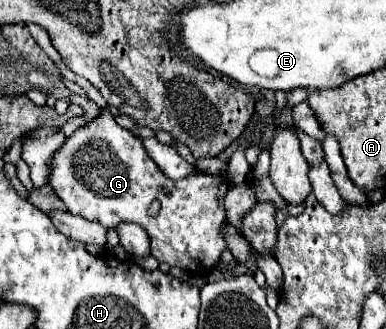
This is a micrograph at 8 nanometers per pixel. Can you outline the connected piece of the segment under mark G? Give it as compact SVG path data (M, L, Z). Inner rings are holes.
M105 109L101 111L101 115L97 119L93 119L85 127L77 129L69 139L65 139L63 147L59 149L59 155L55 155L55 163L51 163L51 165L53 165L53 173L51 173L49 185L63 199L69 213L81 215L89 221L99 221L107 229L115 229L122 222L141 225L149 233L151 255L161 263L179 267L193 275L203 275L203 273L215 269L221 253L225 249L229 249L225 235L223 235L223 227L227 223L223 197L229 189L229 179L225 179L223 175L207 175L207 173L199 173L199 171L195 171L179 181L169 179L155 165L155 161L147 155L143 141L139 137L135 137L131 131L119 127L115 123L113 115ZM155 199L161 201L161 209L157 215L151 215L149 209Z

